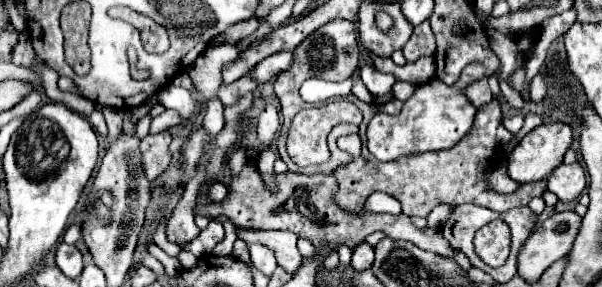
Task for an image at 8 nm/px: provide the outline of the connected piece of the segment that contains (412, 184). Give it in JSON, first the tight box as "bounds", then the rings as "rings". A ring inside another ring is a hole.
{"bounds":[334,95,546,218],"rings":[[[349,95],[349,99],[364,114],[364,120],[360,124],[360,138],[362,138],[362,156],[356,158],[352,164],[346,166],[338,166],[336,168],[336,180],[338,180],[338,192],[334,196],[334,202],[338,202],[338,208],[346,210],[346,212],[360,212],[366,198],[374,192],[386,192],[390,196],[394,196],[400,204],[402,204],[402,214],[406,216],[420,216],[426,218],[434,206],[438,204],[478,204],[496,212],[506,212],[514,206],[526,206],[532,198],[542,196],[546,190],[546,180],[542,182],[530,182],[530,184],[520,184],[520,188],[512,194],[498,194],[494,190],[488,188],[486,182],[486,172],[492,170],[498,162],[500,156],[500,142],[496,140],[496,128],[502,122],[502,108],[496,104],[498,100],[494,98],[492,104],[484,106],[482,110],[478,110],[476,120],[472,130],[450,150],[440,150],[440,152],[424,152],[418,156],[408,156],[408,158],[400,158],[394,164],[388,162],[380,162],[376,160],[368,148],[366,148],[366,126],[372,120],[372,116],[378,112],[398,114],[402,108],[400,100],[388,102],[379,106],[371,106]]]}

